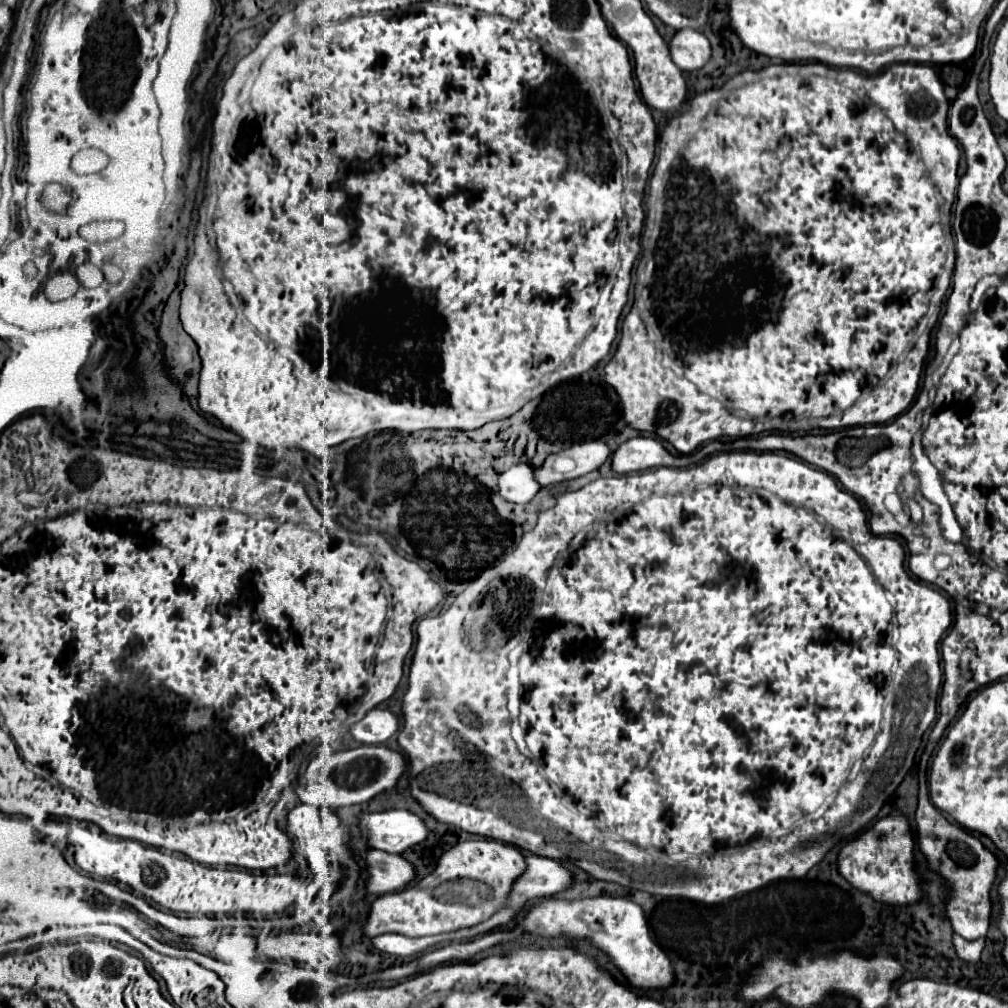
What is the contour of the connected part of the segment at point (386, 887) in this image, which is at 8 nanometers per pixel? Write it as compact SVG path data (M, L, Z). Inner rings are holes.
M369 850L365 858L369 862L367 890L371 894L383 896L391 892L401 892L417 878L415 866L399 854Z

